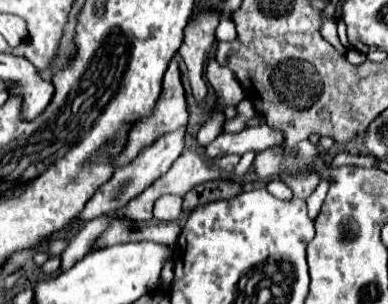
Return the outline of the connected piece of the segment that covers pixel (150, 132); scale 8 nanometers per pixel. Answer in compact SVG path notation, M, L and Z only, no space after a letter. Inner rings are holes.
M171 59L169 69L163 77L163 91L157 101L157 109L153 111L153 117L149 117L149 121L141 121L141 125L133 129L133 141L129 141L129 149L125 149L125 157L117 161L117 167L127 165L131 157L135 157L135 153L139 153L145 145L151 145L157 137L161 137L161 133L179 129L187 123L187 119L187 99L181 83L179 65L175 59Z

